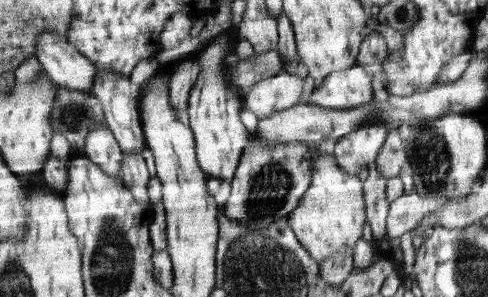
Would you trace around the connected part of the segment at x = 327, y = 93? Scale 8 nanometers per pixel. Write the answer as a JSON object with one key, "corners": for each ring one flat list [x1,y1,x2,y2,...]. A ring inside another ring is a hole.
{"corners":[[360,64,329,74,319,88,314,88,308,103,335,109,369,103,375,96,372,74]]}

